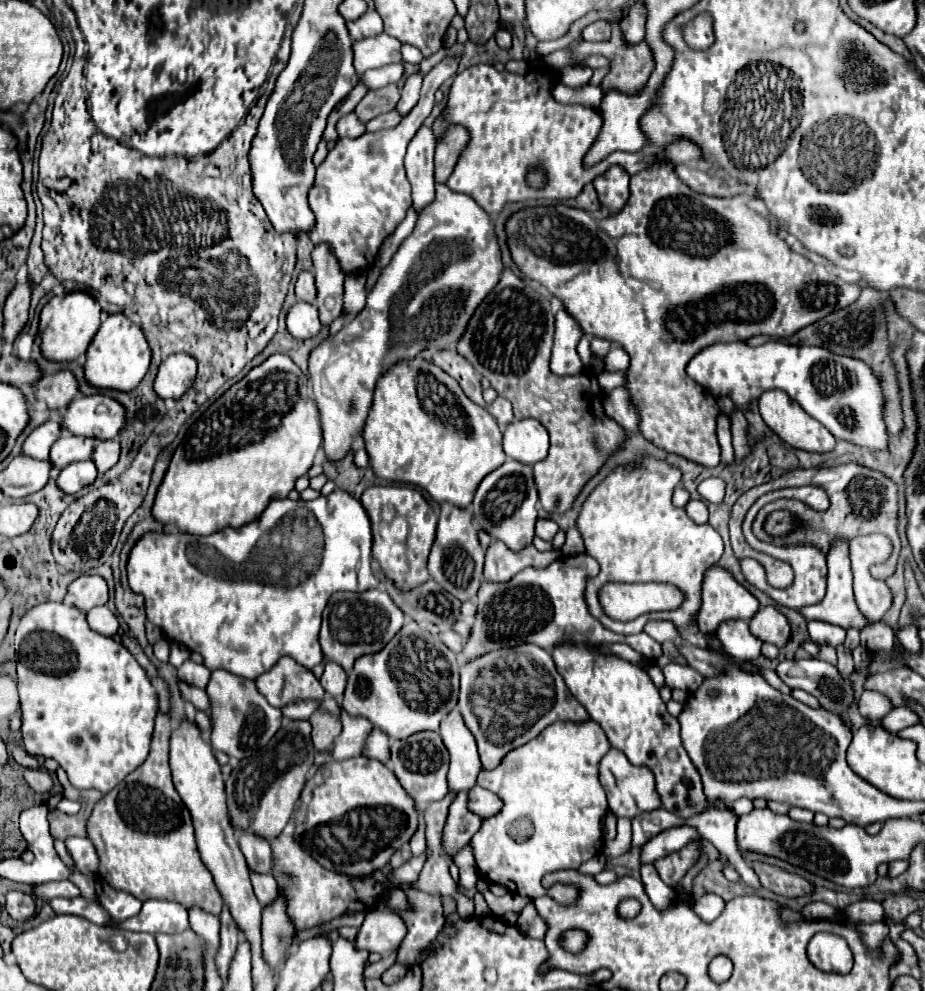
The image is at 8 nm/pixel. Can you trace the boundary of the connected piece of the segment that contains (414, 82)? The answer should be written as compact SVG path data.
M420 74L410 76L406 80L406 86L402 88L402 98L400 98L398 106L396 106L400 116L406 116L416 106L416 100L420 100L420 86L422 86L422 76Z

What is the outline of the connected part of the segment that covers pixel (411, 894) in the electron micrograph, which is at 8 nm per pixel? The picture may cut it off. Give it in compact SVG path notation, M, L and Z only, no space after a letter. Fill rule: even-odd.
M416 888L404 890L408 896L408 908L396 910L398 916L404 916L408 928L406 938L396 950L396 962L416 960L416 952L430 944L444 926L444 912L440 896L428 896L428 892L416 892Z

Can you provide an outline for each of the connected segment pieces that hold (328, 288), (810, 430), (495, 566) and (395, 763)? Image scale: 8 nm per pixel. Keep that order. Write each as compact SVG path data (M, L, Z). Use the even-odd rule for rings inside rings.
M326 244L314 248L312 260L314 260L314 278L318 288L316 306L320 312L320 322L322 326L330 326L342 314L342 294L346 276Z
M766 390L760 398L758 398L758 410L764 418L764 422L790 446L794 448L802 448L802 450L810 450L810 452L828 452L834 448L836 438L814 418L810 418L800 404L796 404L786 392L782 390Z
M496 540L486 550L484 580L492 580L492 582L512 580L512 576L516 576L524 568L546 568L556 558L558 558L558 550L538 552L534 546L528 546L520 552L512 552L502 542Z
M416 732L408 740L396 740L390 746L390 768L396 774L398 782L418 804L432 804L442 800L448 794L446 774L448 774L448 750L442 744L438 732Z

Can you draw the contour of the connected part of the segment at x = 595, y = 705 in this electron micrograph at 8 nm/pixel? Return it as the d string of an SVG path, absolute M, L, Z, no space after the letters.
M556 646L554 662L574 698L586 708L590 718L604 728L610 744L622 750L632 764L652 770L662 808L680 818L704 812L706 796L702 792L700 774L682 746L678 720L668 714L666 704L648 674L636 664L600 656L588 646Z

